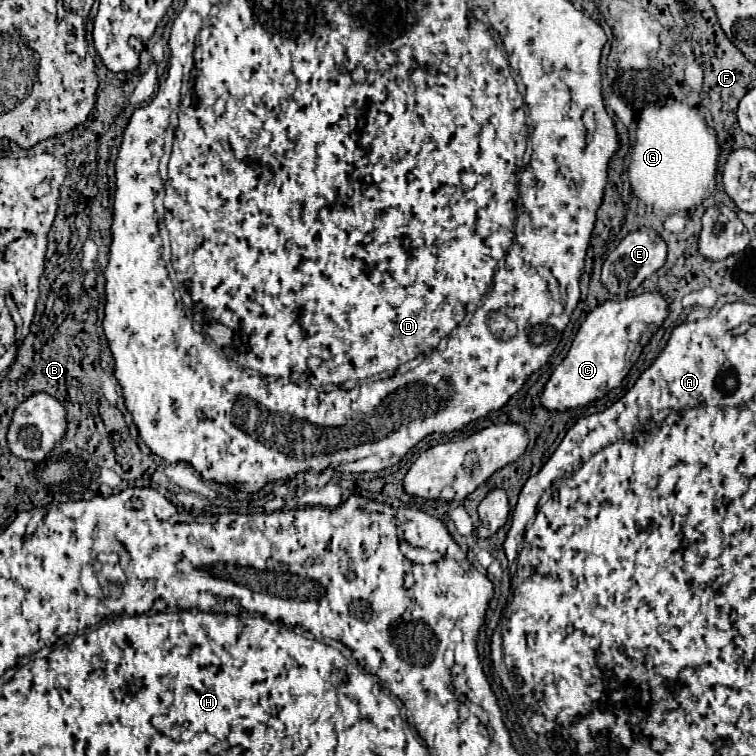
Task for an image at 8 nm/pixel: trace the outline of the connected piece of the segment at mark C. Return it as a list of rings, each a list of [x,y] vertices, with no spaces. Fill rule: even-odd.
[[[643,292],[625,300],[609,300],[589,312],[579,326],[567,356],[545,382],[539,404],[549,412],[565,412],[587,406],[617,388],[639,358],[643,346],[669,316],[667,306],[667,300],[659,292]]]

